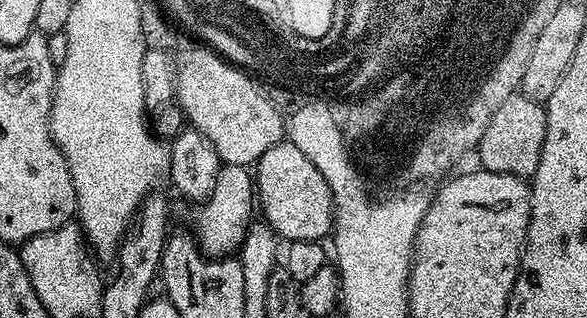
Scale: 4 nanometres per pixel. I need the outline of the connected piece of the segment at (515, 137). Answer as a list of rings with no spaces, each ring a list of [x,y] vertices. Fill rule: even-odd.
[[[518,91],[504,100],[491,123],[484,132],[482,141],[475,150],[475,157],[478,157],[480,168],[487,171],[495,171],[503,175],[515,175],[532,179],[539,167],[539,159],[543,155],[543,139],[547,131],[547,115],[545,105],[540,101],[529,98],[527,94]]]

